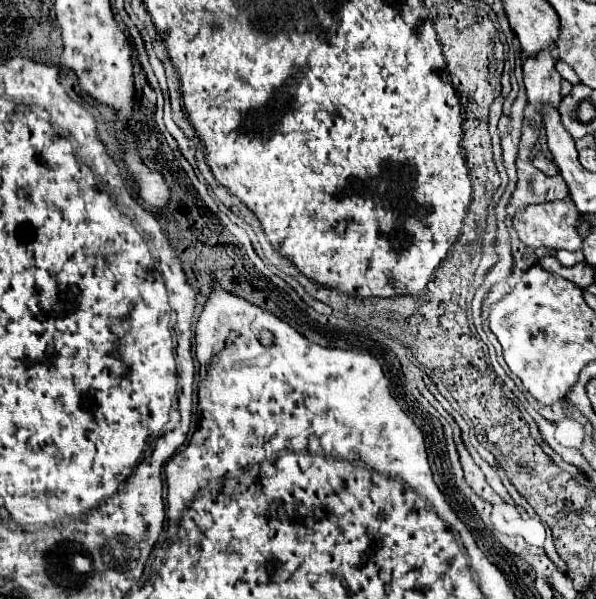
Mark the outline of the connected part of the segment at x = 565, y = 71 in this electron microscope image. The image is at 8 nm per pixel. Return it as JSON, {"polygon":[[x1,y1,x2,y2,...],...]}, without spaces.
{"polygon":[[556,62,556,70,558,70,558,74,564,78,564,80,568,80,570,84,580,84,580,78,578,78,578,74,574,74,574,70,570,68,570,66,566,66,564,62]]}

